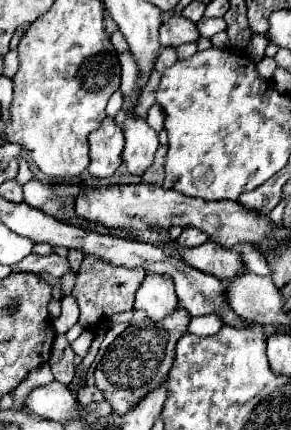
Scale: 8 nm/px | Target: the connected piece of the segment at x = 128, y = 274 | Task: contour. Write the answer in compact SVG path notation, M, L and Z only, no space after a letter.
M86 254L80 264L80 270L76 272L76 284L72 290L72 296L76 298L80 308L78 324L84 330L94 330L112 314L132 310L132 296L136 294L136 288L140 286L140 280L144 280L144 276L144 268L124 268L106 262L94 254Z

